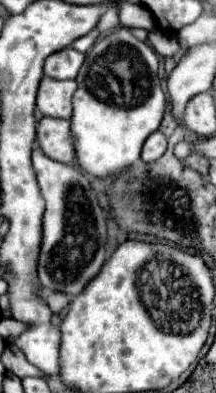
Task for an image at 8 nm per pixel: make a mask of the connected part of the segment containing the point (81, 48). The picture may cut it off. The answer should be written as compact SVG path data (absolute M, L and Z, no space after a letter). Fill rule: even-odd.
M94 28L90 34L86 34L84 38L80 38L80 40L76 40L76 42L72 42L70 46L74 48L74 50L78 50L78 52L86 52L94 42L96 42L96 38L98 38L98 30Z

